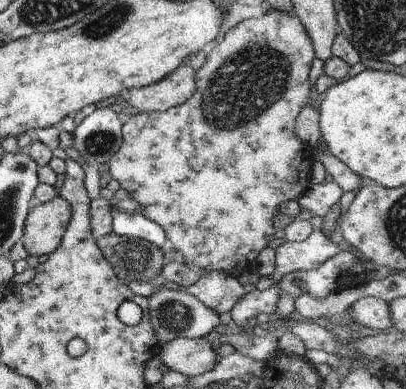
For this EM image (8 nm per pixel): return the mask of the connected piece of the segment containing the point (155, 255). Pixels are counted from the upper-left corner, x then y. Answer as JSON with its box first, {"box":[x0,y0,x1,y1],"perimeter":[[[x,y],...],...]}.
{"box":[96,232,162,286],"perimeter":[[[114,232],[96,240],[102,256],[110,262],[116,276],[128,286],[132,280],[160,280],[162,250],[148,240],[118,236]]]}

